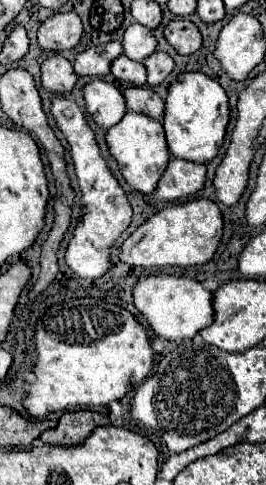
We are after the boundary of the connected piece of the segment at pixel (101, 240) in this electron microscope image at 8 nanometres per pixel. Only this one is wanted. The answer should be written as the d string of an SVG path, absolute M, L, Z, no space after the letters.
M56 96L50 112L56 120L56 126L62 130L62 134L70 146L74 172L76 172L78 186L82 192L82 198L80 198L82 200L82 218L78 220L78 224L74 228L74 234L68 242L64 260L76 276L94 280L110 268L110 248L132 222L132 208L130 208L130 202L128 202L124 190L120 188L118 180L112 176L110 168L106 166L104 158L100 156L100 148L94 140L94 132L90 130L78 104L64 96Z

